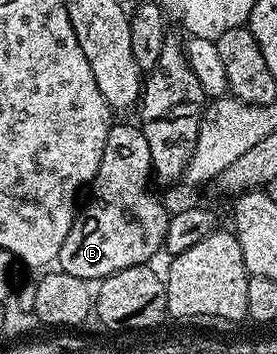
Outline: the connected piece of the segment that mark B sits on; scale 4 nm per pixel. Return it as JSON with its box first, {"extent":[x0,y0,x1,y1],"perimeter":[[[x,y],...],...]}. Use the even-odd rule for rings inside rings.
{"extent":[55,123,170,282],"perimeter":[[[114,123],[107,134],[107,146],[103,158],[99,162],[99,170],[91,185],[93,193],[89,201],[84,201],[79,215],[74,219],[67,238],[63,238],[63,246],[55,261],[56,267],[67,274],[75,274],[75,278],[86,282],[100,282],[119,270],[127,270],[131,266],[149,264],[152,256],[162,251],[170,213],[153,197],[149,189],[151,181],[151,165],[149,162],[147,138],[143,138],[140,127],[136,123]]]}

